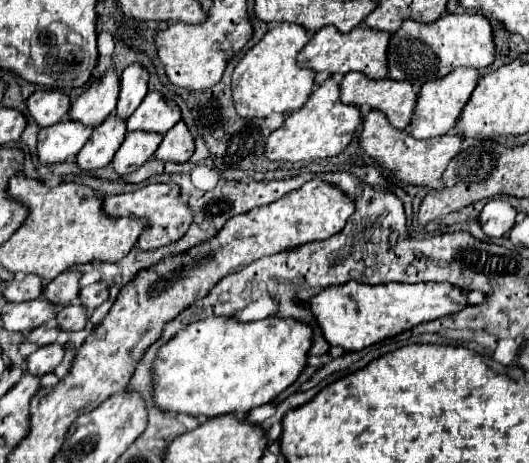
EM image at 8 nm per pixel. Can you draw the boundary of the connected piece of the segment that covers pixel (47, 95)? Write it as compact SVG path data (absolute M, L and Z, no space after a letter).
M38 90L26 100L26 104L28 104L30 116L40 128L58 124L60 120L64 120L70 108L68 96L58 90Z

